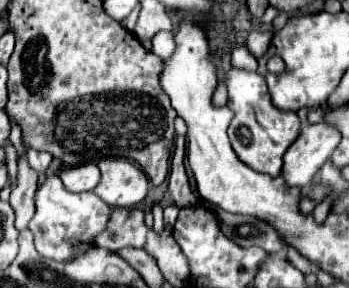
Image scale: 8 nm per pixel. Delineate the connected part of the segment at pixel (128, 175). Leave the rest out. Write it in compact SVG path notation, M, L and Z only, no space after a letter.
M105 157L99 161L101 183L95 193L111 207L135 207L147 197L145 173L127 159Z

